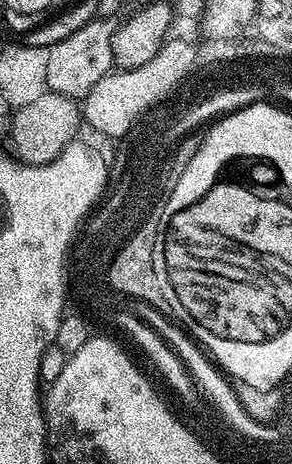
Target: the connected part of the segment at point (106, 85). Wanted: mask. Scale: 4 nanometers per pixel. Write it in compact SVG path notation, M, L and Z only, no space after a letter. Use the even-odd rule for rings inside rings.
M189 37L181 43L167 41L147 65L139 65L139 69L130 71L114 69L104 75L83 100L83 119L87 127L106 135L111 141L122 140L132 126L140 124L142 114L149 112L158 101L163 101L169 87L188 70L197 48L198 44Z

